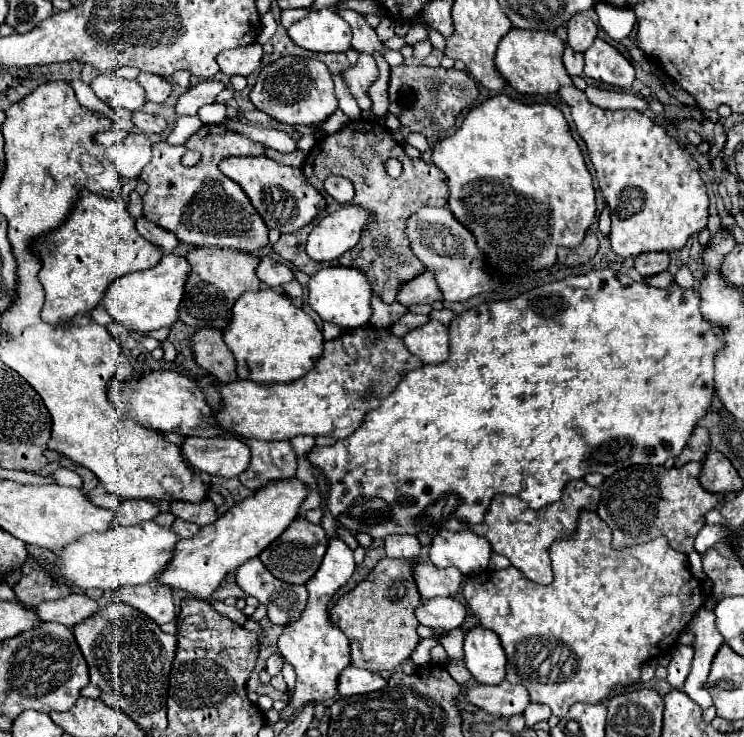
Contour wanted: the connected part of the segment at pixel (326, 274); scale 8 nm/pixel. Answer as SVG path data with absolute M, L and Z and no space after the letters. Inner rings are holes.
M324 267L314 277L310 277L310 307L322 317L322 321L330 321L342 329L356 329L364 327L372 317L372 283L368 281L366 273L356 267Z

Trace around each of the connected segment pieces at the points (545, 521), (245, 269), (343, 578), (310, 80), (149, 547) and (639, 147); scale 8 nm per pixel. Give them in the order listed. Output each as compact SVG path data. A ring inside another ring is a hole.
M574 480L569 482L564 489L560 501L544 505L540 509L530 509L514 495L496 495L488 507L488 513L480 525L472 529L486 537L492 545L492 551L504 555L526 579L548 585L552 581L552 567L548 557L548 547L558 537L564 537L576 529L576 519L582 509L596 509L600 501L600 489L590 487L584 481ZM572 482L572 483L571 483Z
M194 249L186 255L192 265L192 273L186 283L186 293L180 303L180 319L196 329L212 327L224 331L232 321L232 305L246 291L256 291L260 279L256 277L258 257L234 249Z
M338 537L330 539L328 551L322 559L320 569L312 577L312 581L306 583L308 587L308 605L300 617L300 621L290 623L284 633L278 639L278 647L282 651L282 657L292 663L296 671L296 687L292 697L292 707L298 709L308 701L328 701L336 697L336 681L344 667L350 665L350 647L344 633L340 633L338 627L334 627L328 621L328 603L334 597L334 593L346 585L346 581L352 577L356 569L352 549Z
M290 55L262 67L254 89L250 91L250 101L256 109L286 125L320 125L338 109L334 81L328 67L318 59Z
M154 521L132 527L112 527L102 533L88 533L76 543L68 545L60 555L56 553L54 573L64 577L66 583L76 583L82 589L98 587L104 591L118 591L124 585L144 585L158 577L168 561L172 561L172 553L176 549L176 541L180 537Z
M574 85L558 89L558 95L572 109L576 131L588 147L600 191L610 207L614 253L636 257L646 251L676 251L706 227L708 195L700 165L668 135L664 123L656 123L636 109L600 109Z

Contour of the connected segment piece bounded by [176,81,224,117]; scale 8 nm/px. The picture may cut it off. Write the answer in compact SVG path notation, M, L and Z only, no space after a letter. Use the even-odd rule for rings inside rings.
M202 81L202 83L190 87L184 95L180 95L180 101L176 103L176 117L196 115L202 105L214 103L214 97L222 89L224 89L224 85L218 81Z

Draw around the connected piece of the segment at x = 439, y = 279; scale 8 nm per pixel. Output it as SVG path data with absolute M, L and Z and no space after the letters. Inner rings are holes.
M424 207L418 209L406 223L406 237L412 245L412 251L422 261L426 271L436 277L436 283L442 291L444 301L466 301L472 295L494 289L498 281L488 277L490 273L484 269L484 255L476 251L476 241L468 229L464 229L448 207Z

